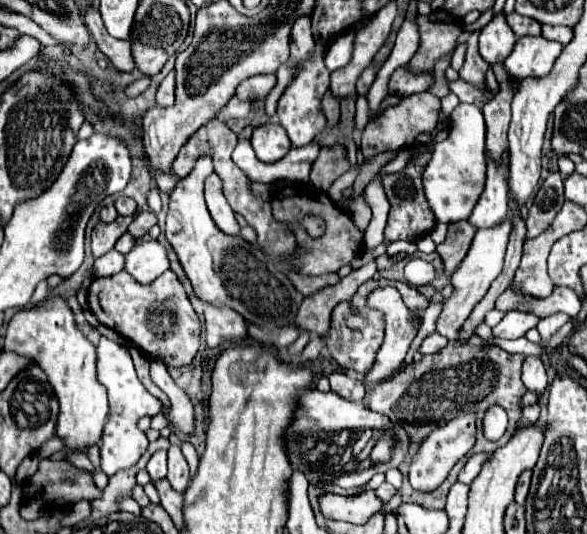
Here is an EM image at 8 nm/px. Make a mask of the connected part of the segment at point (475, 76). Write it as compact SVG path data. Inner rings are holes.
M478 30L472 32L466 40L468 48L466 48L466 62L460 70L460 78L464 78L466 82L474 84L474 86L484 86L484 74L490 68L490 64L480 56L478 52Z

